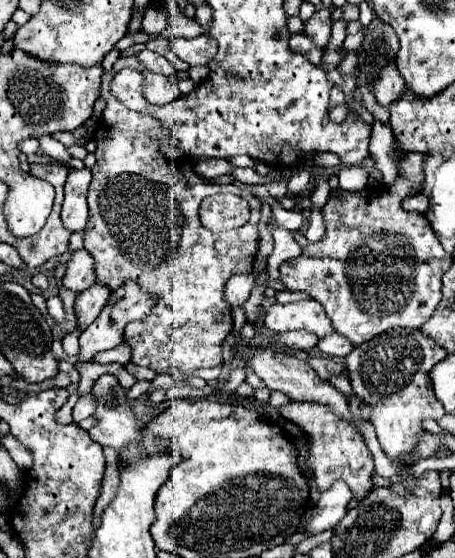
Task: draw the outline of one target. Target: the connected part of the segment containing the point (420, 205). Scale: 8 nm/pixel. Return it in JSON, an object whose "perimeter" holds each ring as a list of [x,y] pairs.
{"perimeter":[[[422,194],[406,196],[406,200],[402,200],[402,208],[406,208],[406,210],[418,210],[420,214],[424,214],[428,210],[428,198],[422,196]]]}

